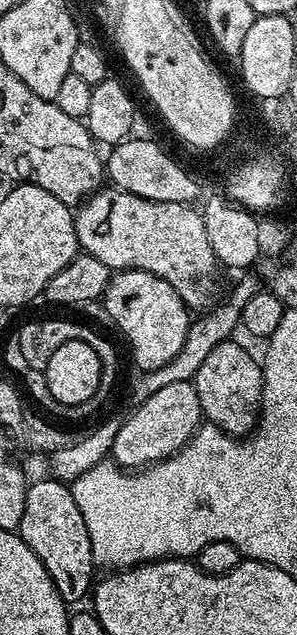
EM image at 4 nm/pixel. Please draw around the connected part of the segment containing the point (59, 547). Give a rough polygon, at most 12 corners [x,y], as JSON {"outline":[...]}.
{"outline":[[32,481],[18,535],[68,604],[97,564],[68,483]]}

